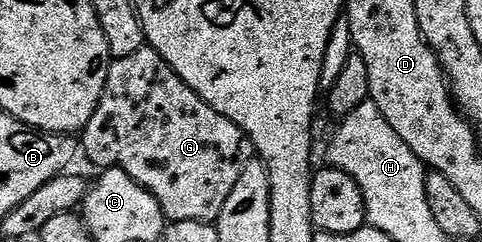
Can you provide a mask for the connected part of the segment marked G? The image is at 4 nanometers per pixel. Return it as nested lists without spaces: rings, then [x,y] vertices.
[[[149,46],[111,63],[96,114],[92,114],[88,126],[80,133],[80,148],[98,170],[119,168],[144,186],[144,190],[160,202],[160,210],[170,222],[217,221],[220,210],[224,210],[224,202],[228,202],[228,194],[232,194],[240,174],[244,174],[244,166],[248,166],[248,162],[256,156],[244,130],[240,130],[236,122],[228,122],[224,114],[216,114],[216,110],[212,110],[200,94],[192,91],[172,70],[172,66],[168,66],[168,62],[164,62],[164,58],[160,58],[160,54]]]

